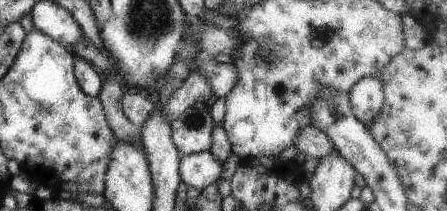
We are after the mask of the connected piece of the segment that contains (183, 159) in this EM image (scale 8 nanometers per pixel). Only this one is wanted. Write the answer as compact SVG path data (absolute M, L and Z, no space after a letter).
M209 151L180 156L179 179L187 186L203 189L219 180L222 164Z

